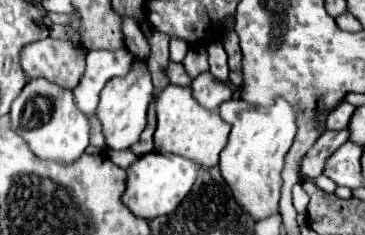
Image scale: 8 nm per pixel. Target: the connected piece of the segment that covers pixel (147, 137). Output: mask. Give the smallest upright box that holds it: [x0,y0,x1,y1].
[130,101,156,157]

